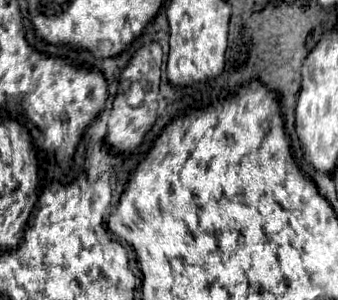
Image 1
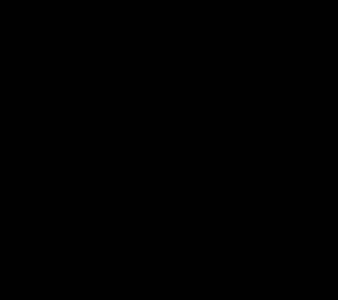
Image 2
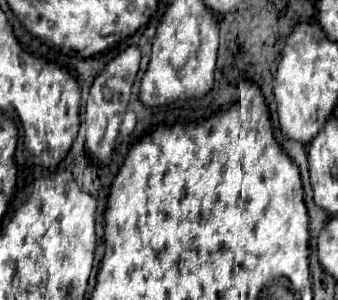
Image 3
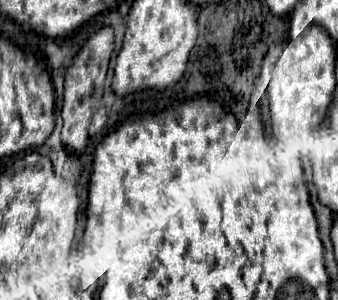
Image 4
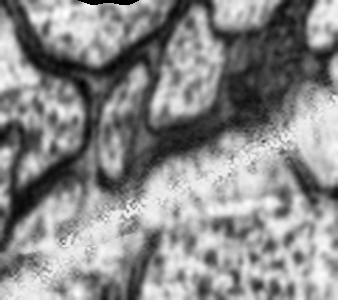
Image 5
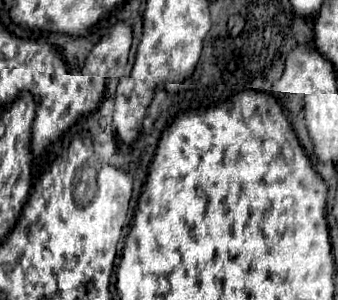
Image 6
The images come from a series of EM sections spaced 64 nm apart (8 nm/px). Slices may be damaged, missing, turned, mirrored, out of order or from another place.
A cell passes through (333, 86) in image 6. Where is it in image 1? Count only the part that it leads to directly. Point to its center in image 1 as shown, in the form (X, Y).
(335, 75)

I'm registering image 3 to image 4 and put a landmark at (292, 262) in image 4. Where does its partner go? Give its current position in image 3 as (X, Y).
(275, 270)

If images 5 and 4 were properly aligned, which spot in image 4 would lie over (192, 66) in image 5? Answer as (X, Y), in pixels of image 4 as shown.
(160, 42)

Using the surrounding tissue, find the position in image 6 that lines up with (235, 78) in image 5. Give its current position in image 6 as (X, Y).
(220, 34)

